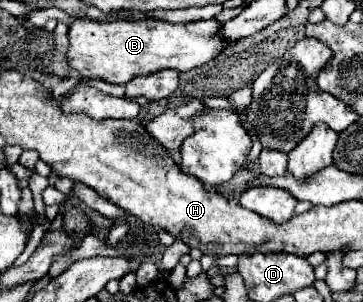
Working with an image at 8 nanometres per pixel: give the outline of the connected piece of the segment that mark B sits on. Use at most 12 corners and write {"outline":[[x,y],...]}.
{"outline":[[74,20],[82,78],[188,72],[226,42],[220,24]]}

